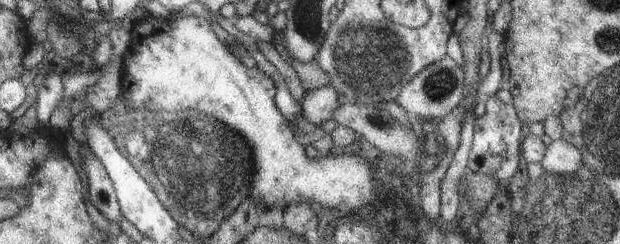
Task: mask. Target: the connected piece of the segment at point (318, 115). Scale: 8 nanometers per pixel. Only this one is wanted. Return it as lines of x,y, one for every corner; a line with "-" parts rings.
325,85
310,91
305,90
302,115
319,127
323,121
333,116
339,106
339,93
333,87

